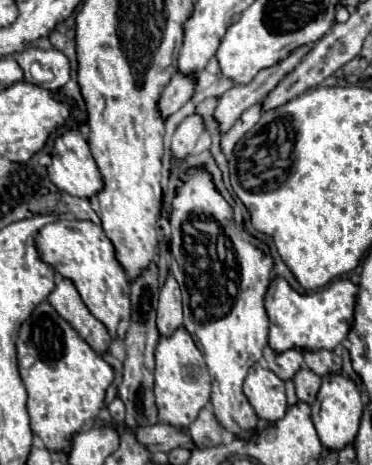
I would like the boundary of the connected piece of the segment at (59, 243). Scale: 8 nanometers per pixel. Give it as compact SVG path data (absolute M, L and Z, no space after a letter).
M55 221L37 233L37 249L43 261L53 265L61 277L67 277L75 283L83 303L93 317L103 321L111 339L125 339L131 323L129 279L115 257L113 243L107 239L103 229L91 221Z

